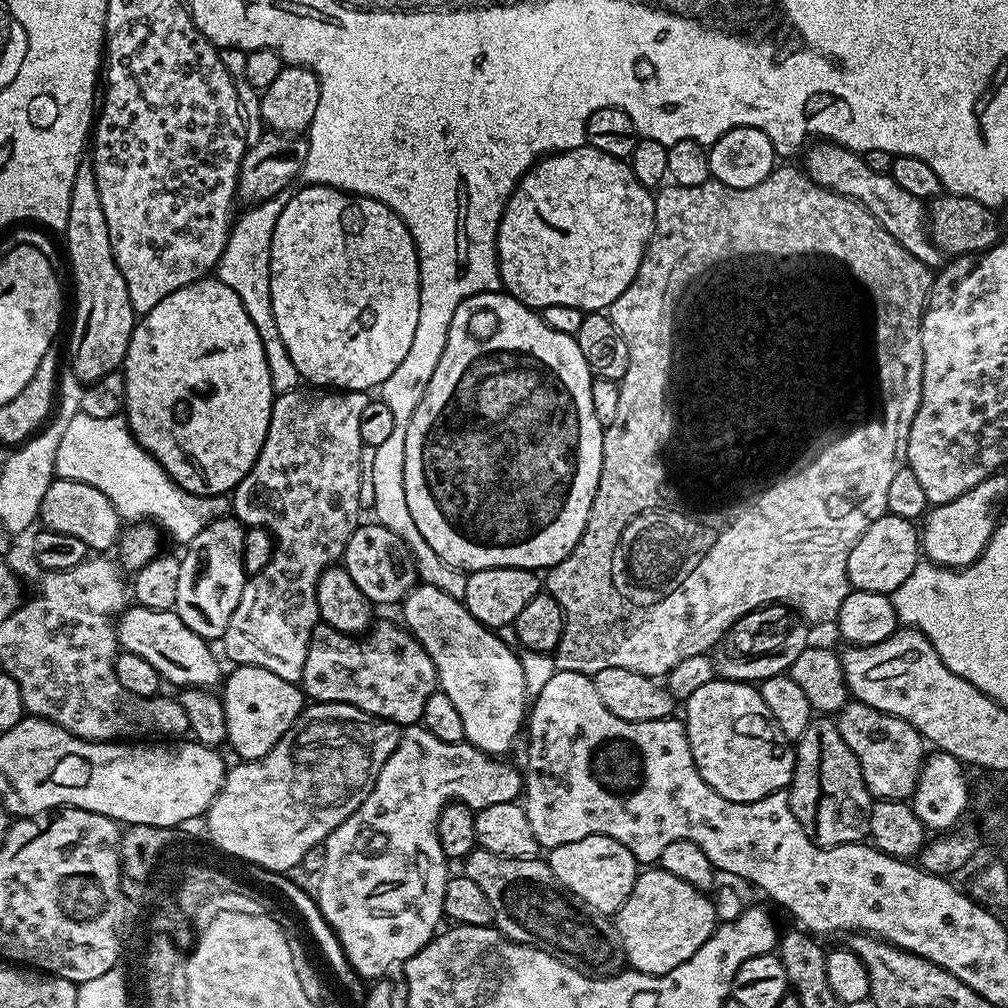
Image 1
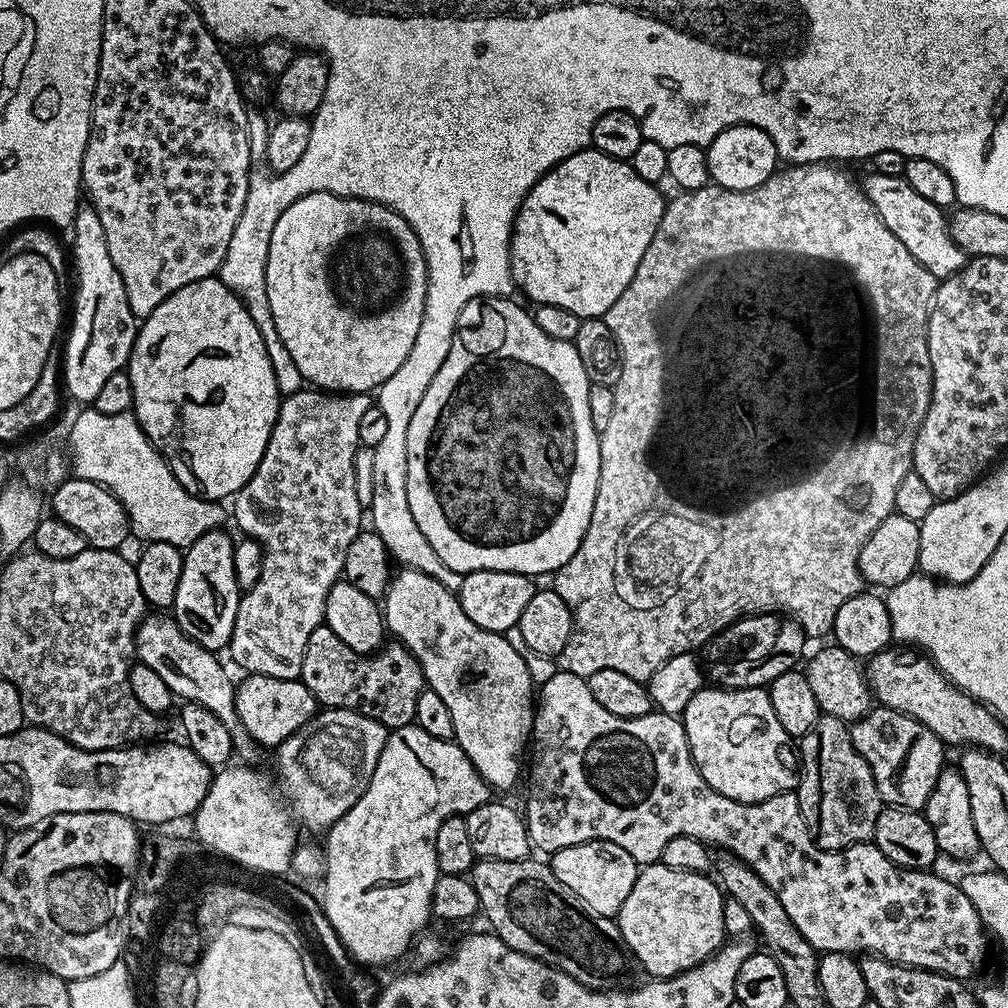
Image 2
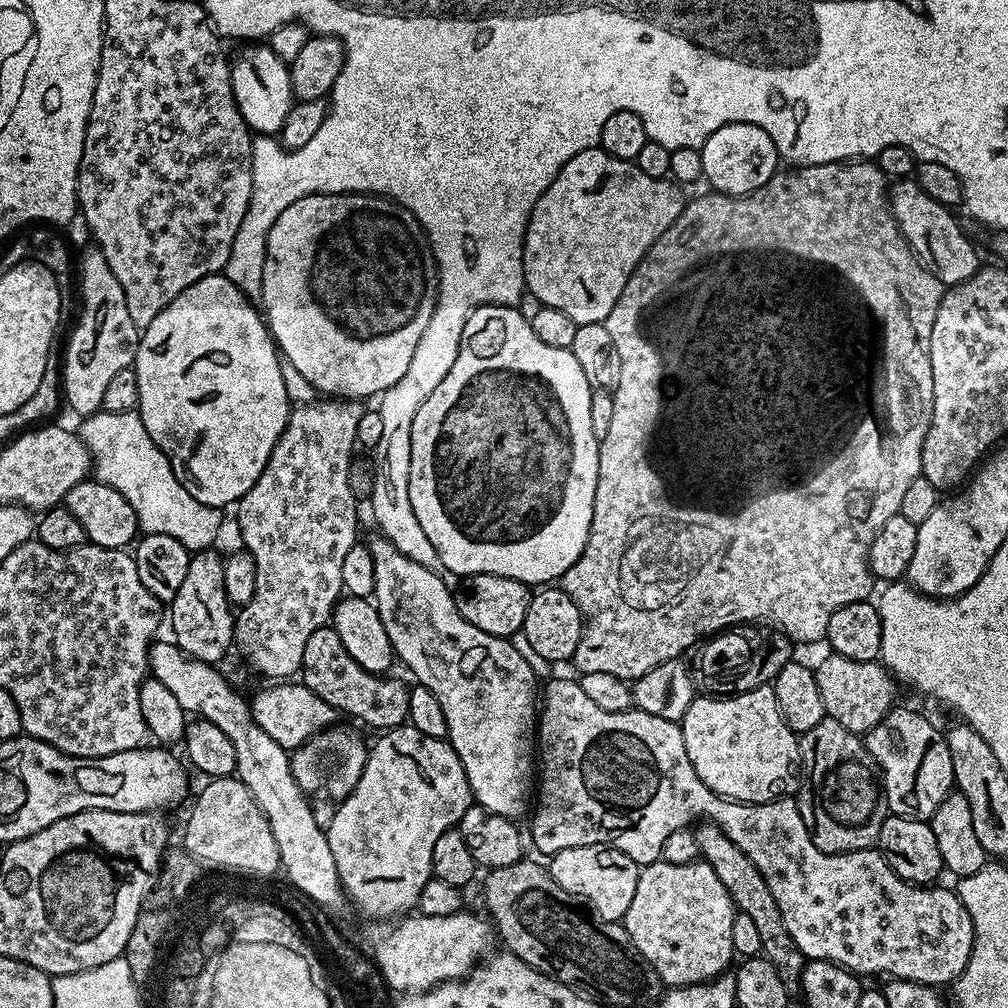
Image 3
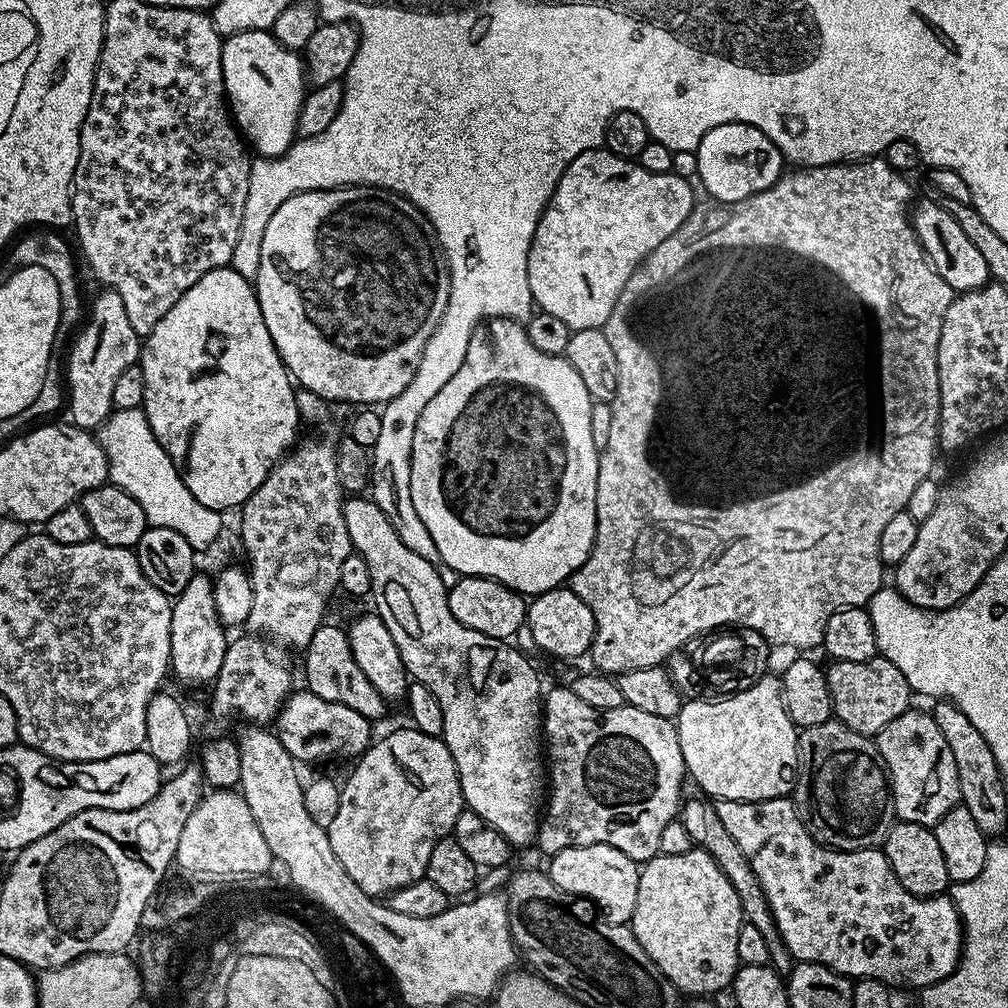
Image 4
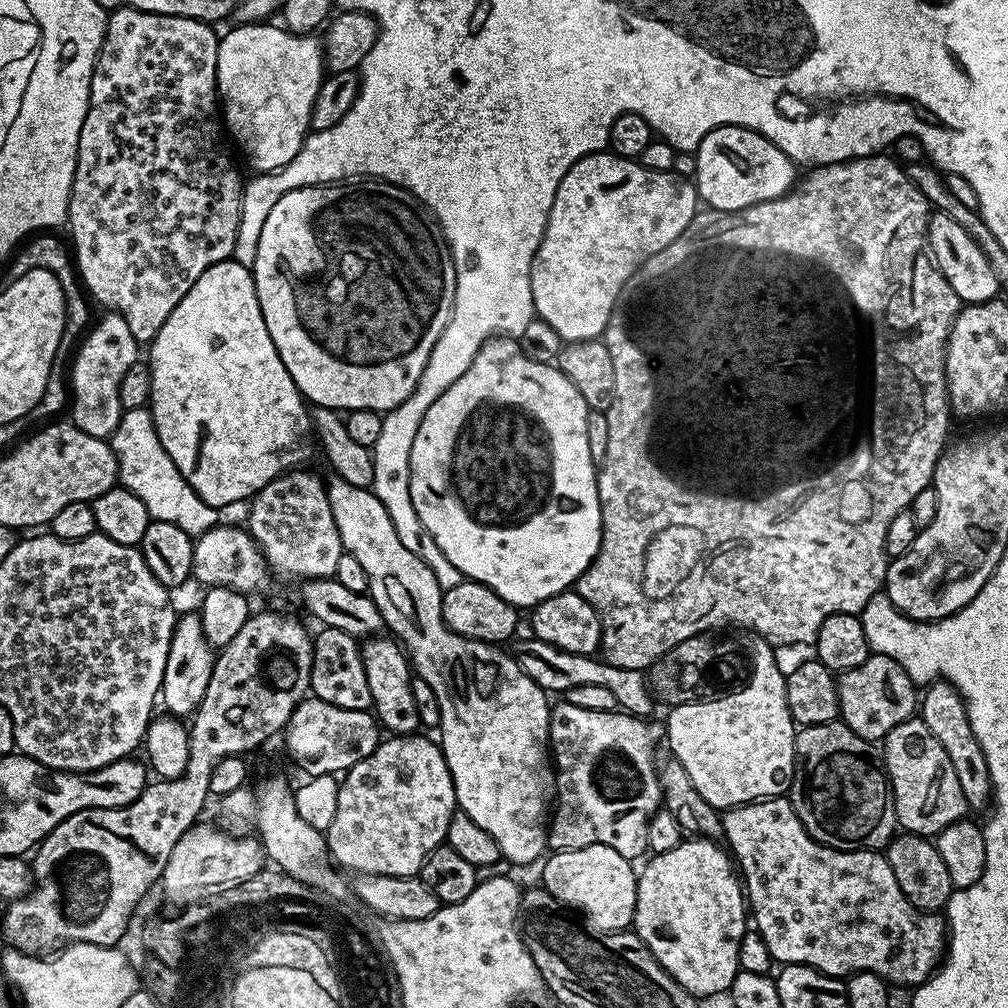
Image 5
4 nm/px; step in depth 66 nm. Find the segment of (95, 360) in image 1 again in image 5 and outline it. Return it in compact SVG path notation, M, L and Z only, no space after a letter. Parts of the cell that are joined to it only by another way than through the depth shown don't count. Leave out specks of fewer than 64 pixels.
M111 310L103 314L105 316L97 324L95 321L90 331L83 337L70 364L70 408L72 404L70 420L86 434L108 438L125 413L120 401L119 386L122 377L126 375L126 370L130 370L130 366L134 366L138 358L136 352L138 342L134 334L130 334L126 318Z

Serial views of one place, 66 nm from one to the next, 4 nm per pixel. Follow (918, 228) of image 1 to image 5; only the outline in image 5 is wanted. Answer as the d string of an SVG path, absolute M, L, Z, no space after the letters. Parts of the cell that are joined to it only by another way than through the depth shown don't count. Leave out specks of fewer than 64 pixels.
M939 210L931 213L928 222L927 247L936 262L936 268L946 278L946 282L950 282L954 294L958 294L958 298L964 304L981 304L987 300L997 299L1001 287L994 274L994 266L990 266L978 242L970 238L970 234L966 234L966 230L962 230L962 226L954 222L954 218Z

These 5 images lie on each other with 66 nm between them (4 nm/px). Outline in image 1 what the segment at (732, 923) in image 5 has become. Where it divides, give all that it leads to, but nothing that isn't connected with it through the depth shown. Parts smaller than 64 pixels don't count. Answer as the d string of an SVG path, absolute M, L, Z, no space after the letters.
M659 866L637 875L626 902L615 913L614 923L624 947L625 961L635 971L651 976L666 974L674 966L682 966L682 962L694 958L718 926L712 896L690 886L690 882L682 882L682 878L674 878L674 874Z

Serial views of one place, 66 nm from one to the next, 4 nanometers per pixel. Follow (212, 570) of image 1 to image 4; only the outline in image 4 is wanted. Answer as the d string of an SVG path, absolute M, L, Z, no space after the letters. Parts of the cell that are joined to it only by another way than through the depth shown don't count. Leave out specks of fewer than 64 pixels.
M197 574L192 581L182 590L182 594L175 597L172 605L172 617L170 618L170 672L177 676L184 684L204 684L215 681L218 670L222 670L222 658L226 658L229 637L224 637L225 625L220 623L218 610L214 606L214 590L212 580L207 575Z

